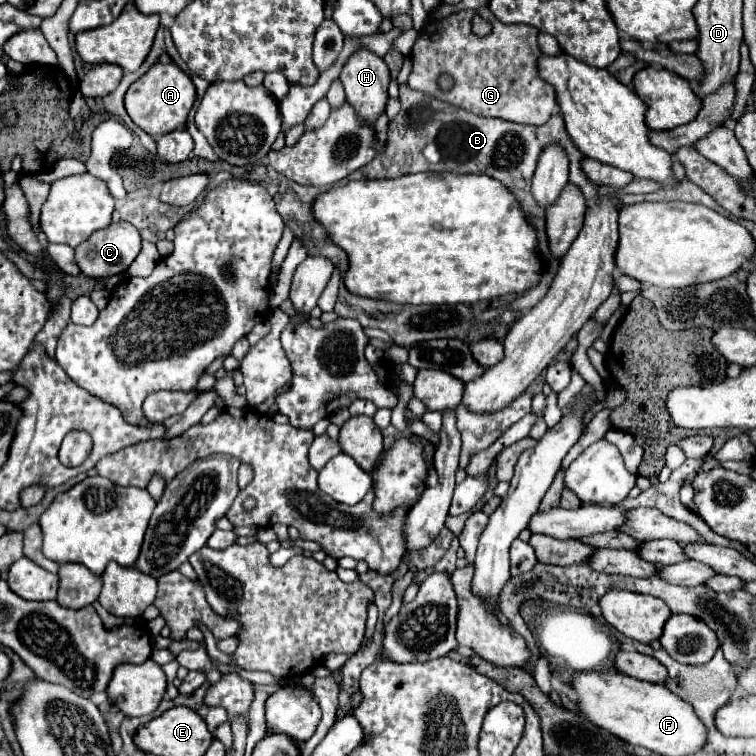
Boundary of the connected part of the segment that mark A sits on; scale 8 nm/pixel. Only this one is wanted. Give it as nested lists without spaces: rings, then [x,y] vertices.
[[[158,62],[142,78],[132,82],[132,86],[124,96],[124,106],[136,126],[140,126],[152,138],[160,138],[162,134],[168,134],[186,122],[194,100],[196,100],[196,88],[190,76],[184,74],[176,64]]]

